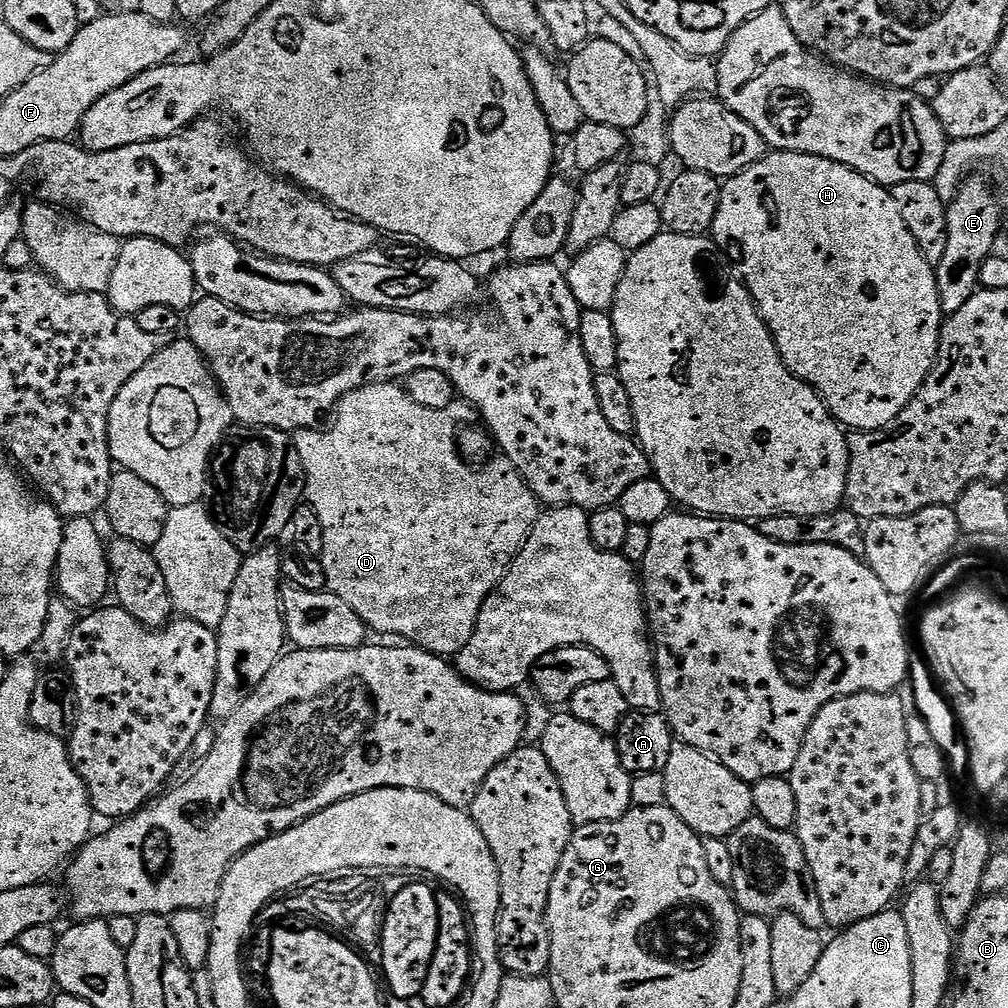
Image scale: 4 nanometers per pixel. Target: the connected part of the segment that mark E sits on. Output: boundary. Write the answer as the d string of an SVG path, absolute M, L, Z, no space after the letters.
M973 175L961 184L956 197L948 204L948 237L946 238L946 254L942 254L942 262L934 265L936 285L940 295L940 311L945 317L952 316L978 290L982 262L993 255L996 239L1000 236L1000 208L992 197L993 189L980 177Z

